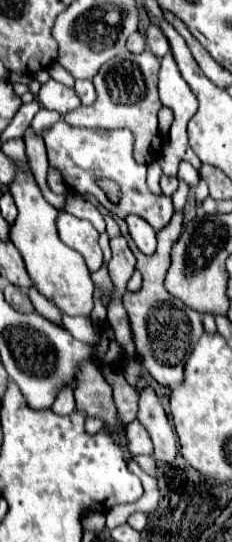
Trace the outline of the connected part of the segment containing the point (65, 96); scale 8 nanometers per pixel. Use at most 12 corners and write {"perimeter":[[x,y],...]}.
{"perimeter":[[56,80],[42,84],[38,100],[62,116],[80,106],[76,92]]}

